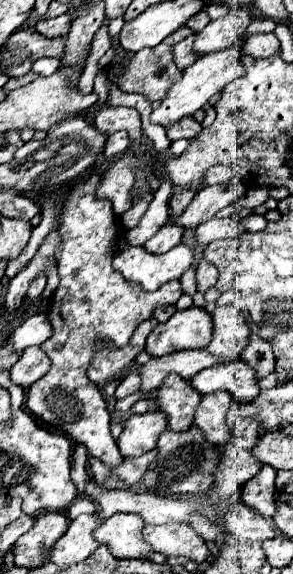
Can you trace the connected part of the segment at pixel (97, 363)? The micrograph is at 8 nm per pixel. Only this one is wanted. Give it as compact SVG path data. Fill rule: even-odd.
M155 318L145 320L137 326L137 330L133 332L131 340L127 346L123 348L113 348L109 350L109 346L105 350L101 350L99 354L93 356L93 364L87 370L87 376L91 382L95 382L97 386L103 386L105 382L111 380L119 380L127 368L131 368L131 364L135 362L137 354L145 348L145 340L149 336L149 332L157 326L159 322Z

